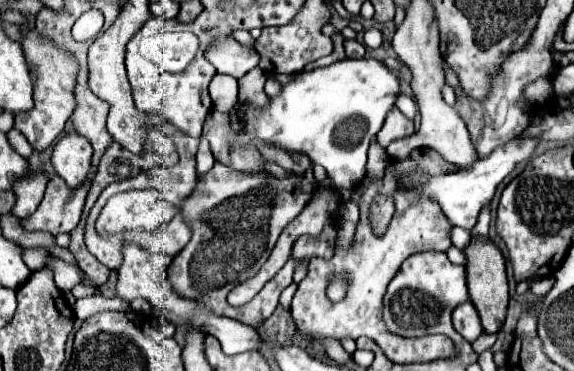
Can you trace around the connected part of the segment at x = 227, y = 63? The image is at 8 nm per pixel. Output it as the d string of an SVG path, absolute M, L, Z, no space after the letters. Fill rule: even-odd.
M233 37L215 39L205 51L207 61L217 69L217 73L241 79L259 63L259 53L253 47L241 45Z

